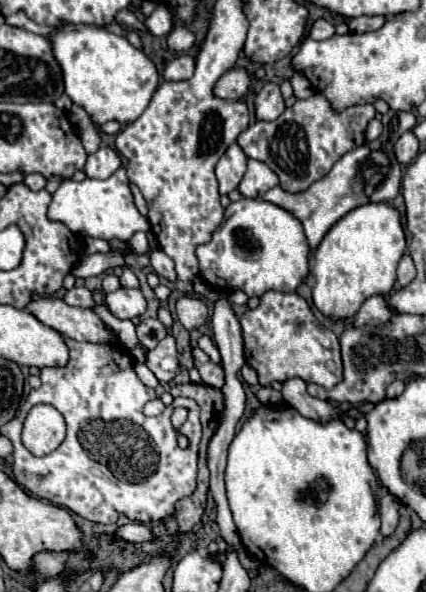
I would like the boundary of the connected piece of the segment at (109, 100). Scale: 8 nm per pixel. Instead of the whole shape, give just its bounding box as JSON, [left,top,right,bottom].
[45,21,159,125]

